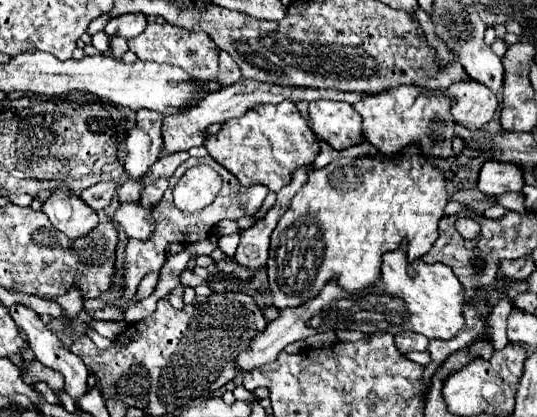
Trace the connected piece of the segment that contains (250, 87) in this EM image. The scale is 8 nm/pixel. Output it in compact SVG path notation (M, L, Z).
M239 80L239 84L233 84L231 88L223 88L223 92L213 92L209 96L205 96L195 108L189 108L181 114L173 114L167 116L163 120L163 150L167 154L173 152L181 152L181 150L189 150L193 146L201 146L205 140L205 132L207 126L211 126L213 122L227 122L231 118L239 118L243 116L249 108L255 108L257 104L279 104L283 100L343 100L349 104L363 101L368 94L361 92L339 92L339 90L315 90L315 88L289 88L289 86L277 86L277 84L263 84L263 82L255 82L255 80Z

